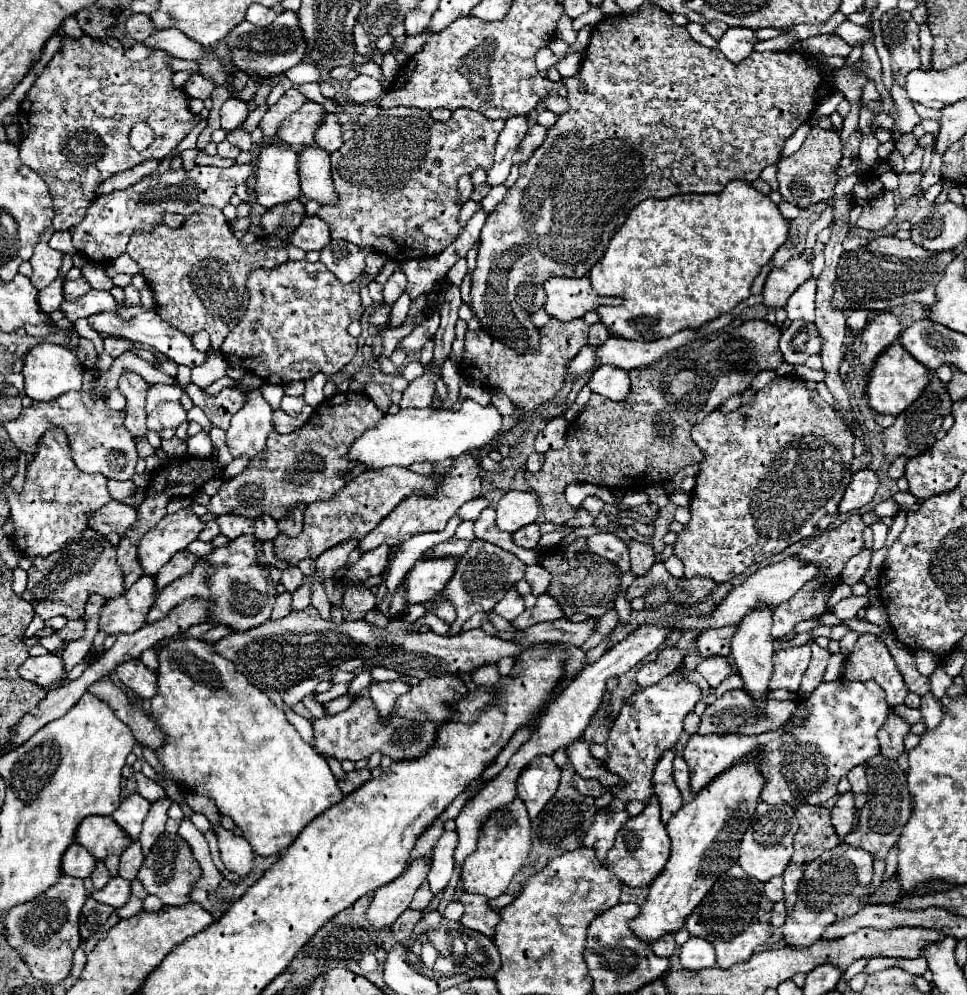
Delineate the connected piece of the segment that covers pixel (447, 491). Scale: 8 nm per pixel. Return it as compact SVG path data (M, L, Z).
M462 454L462 458L456 458L456 464L446 472L450 474L450 478L446 480L446 486L442 486L442 494L438 494L438 498L406 498L406 502L400 502L378 526L376 530L368 532L362 542L358 544L360 552L368 552L374 550L380 544L388 544L388 546L396 546L402 544L404 540L408 540L414 534L422 534L422 532L440 532L444 530L446 522L454 516L454 512L468 500L478 498L480 496L480 476L478 476L478 466L474 462L474 458L470 454Z

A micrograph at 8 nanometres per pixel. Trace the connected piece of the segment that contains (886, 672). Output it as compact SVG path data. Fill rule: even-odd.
M864 634L858 638L852 654L846 660L844 678L878 682L886 692L886 700L890 706L902 704L908 694L904 678L898 672L894 658L888 654L886 644L872 638L872 634Z

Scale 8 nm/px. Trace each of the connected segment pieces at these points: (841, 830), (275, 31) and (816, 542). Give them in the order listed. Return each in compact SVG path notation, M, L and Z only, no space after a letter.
M846 792L846 794L838 796L838 800L832 808L832 824L840 836L846 836L854 830L854 816L856 816L854 794Z
M292 10L280 12L276 20L264 28L244 20L226 36L226 42L230 44L236 68L242 72L260 74L260 76L278 76L288 68L300 64L306 56L306 46L308 46L298 22L298 12L292 12Z
M852 514L852 516L848 516L838 528L826 530L824 534L820 534L818 538L814 538L810 544L806 544L806 546L800 548L800 552L798 552L794 558L814 564L814 566L820 570L820 574L818 574L814 580L806 582L806 584L796 592L796 596L792 596L788 602L784 602L784 604L780 604L780 606L774 608L774 614L772 614L772 620L774 620L774 624L772 624L772 636L774 636L774 638L786 636L798 622L810 620L810 618L820 616L820 614L824 612L828 594L832 594L832 590L840 584L840 574L842 574L842 570L844 570L844 564L846 564L852 556L856 556L860 550L864 550L862 530L864 530L862 518L860 518L858 514Z

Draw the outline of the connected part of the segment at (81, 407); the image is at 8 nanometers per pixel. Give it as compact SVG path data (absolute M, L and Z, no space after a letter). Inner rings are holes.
M84 372L84 386L78 394L62 394L50 402L34 402L28 408L22 408L20 416L8 422L2 422L6 428L12 444L28 454L36 454L40 436L50 430L50 426L62 426L70 438L72 458L78 468L84 472L100 472L106 474L112 480L130 480L134 476L134 468L138 462L138 452L134 438L130 438L130 432L124 426L124 412L110 410L102 398L92 400L90 390L94 388L92 372ZM70 424L74 424L74 430L70 430Z

